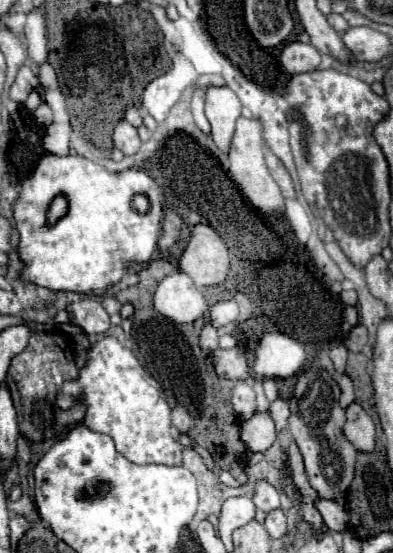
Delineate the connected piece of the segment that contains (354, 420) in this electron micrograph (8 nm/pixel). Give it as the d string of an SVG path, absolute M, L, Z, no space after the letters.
M352 403L346 409L346 417L348 417L344 425L346 439L356 447L356 451L374 451L376 431L374 421L366 415L366 411L358 403Z

